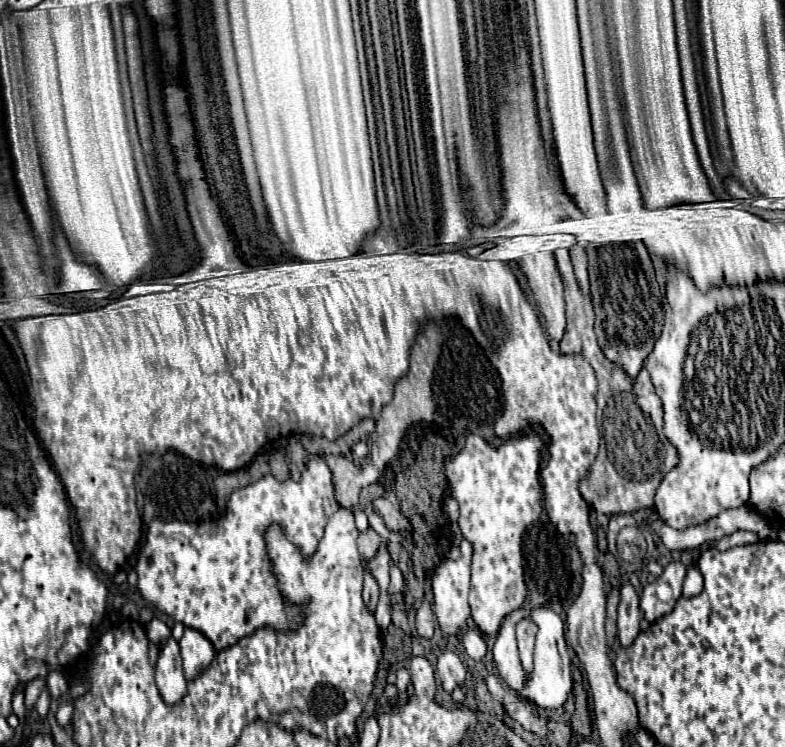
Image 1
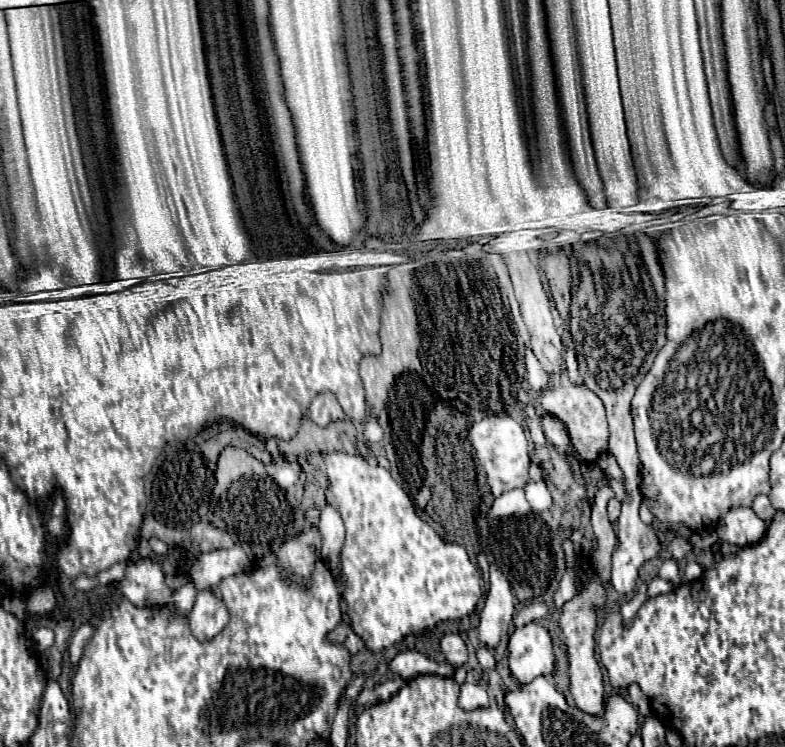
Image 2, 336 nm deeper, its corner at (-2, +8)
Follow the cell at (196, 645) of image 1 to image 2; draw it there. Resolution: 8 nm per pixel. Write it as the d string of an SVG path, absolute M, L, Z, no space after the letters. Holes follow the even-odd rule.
M205 589L197 595L197 601L189 613L189 623L193 635L199 641L205 641L215 637L229 623L229 611L221 597Z

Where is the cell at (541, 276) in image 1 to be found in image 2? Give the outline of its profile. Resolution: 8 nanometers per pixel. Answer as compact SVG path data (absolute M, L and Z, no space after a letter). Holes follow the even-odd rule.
M509 253L509 255L503 255L503 259L505 259L505 265L507 265L509 275L511 275L511 283L513 283L513 289L515 289L515 299L519 301L519 307L521 307L521 317L523 317L527 329L529 329L529 335L531 335L531 349L533 349L535 357L539 359L541 367L547 373L559 371L563 355L565 355L565 347L561 343L561 335L557 333L557 327L553 323L553 315L551 315L551 309L549 309L549 299L543 291L537 265L529 259L527 253Z

